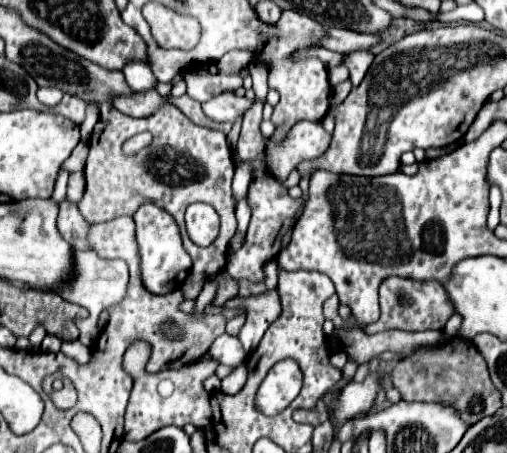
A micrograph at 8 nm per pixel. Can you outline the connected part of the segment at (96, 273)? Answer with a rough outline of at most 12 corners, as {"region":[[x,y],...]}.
{"region":[[74,250],[74,278],[58,294],[89,312],[79,341],[95,345],[98,314],[122,302],[126,262]]}

